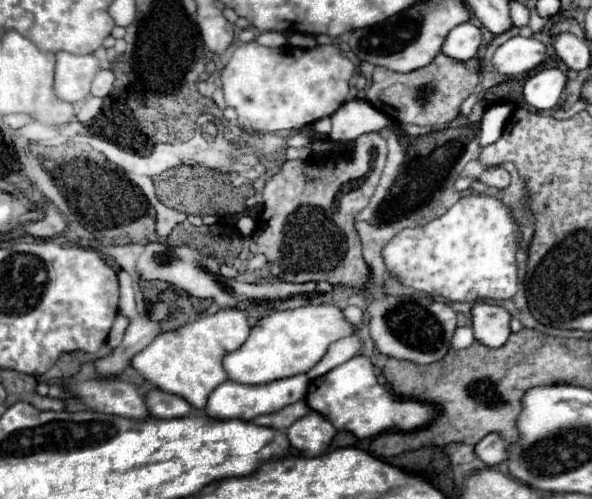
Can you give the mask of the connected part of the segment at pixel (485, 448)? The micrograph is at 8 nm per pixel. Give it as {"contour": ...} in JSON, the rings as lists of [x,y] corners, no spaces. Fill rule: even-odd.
{"contour":[[[487,435],[475,445],[475,455],[489,467],[507,459],[507,443],[499,435]]]}

